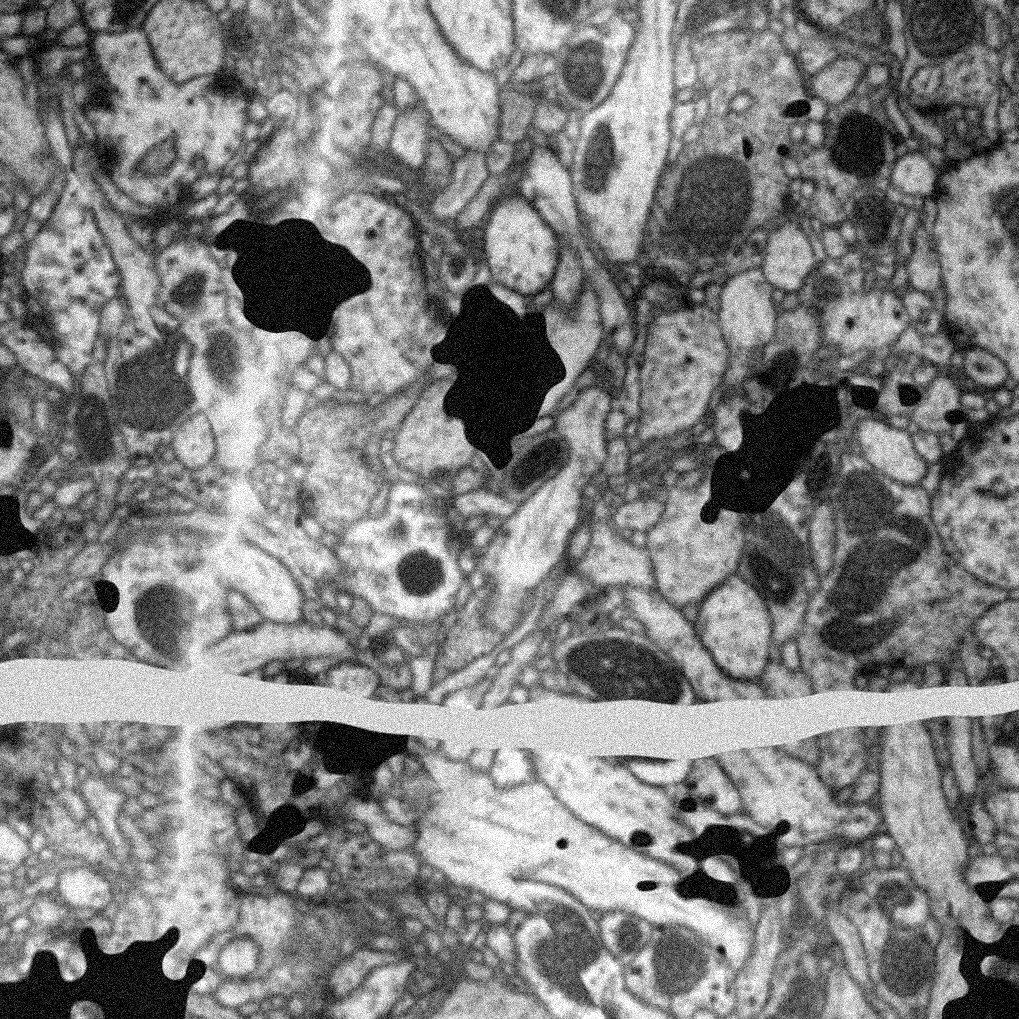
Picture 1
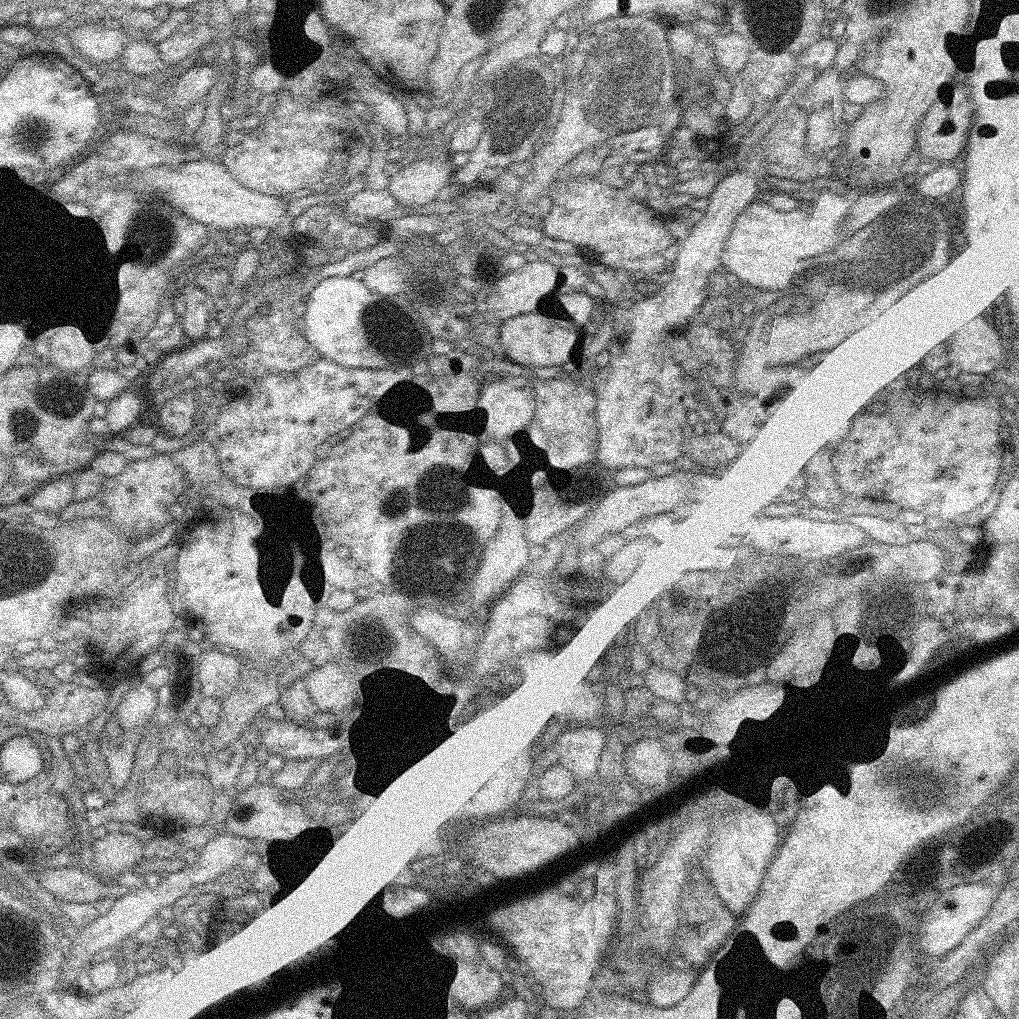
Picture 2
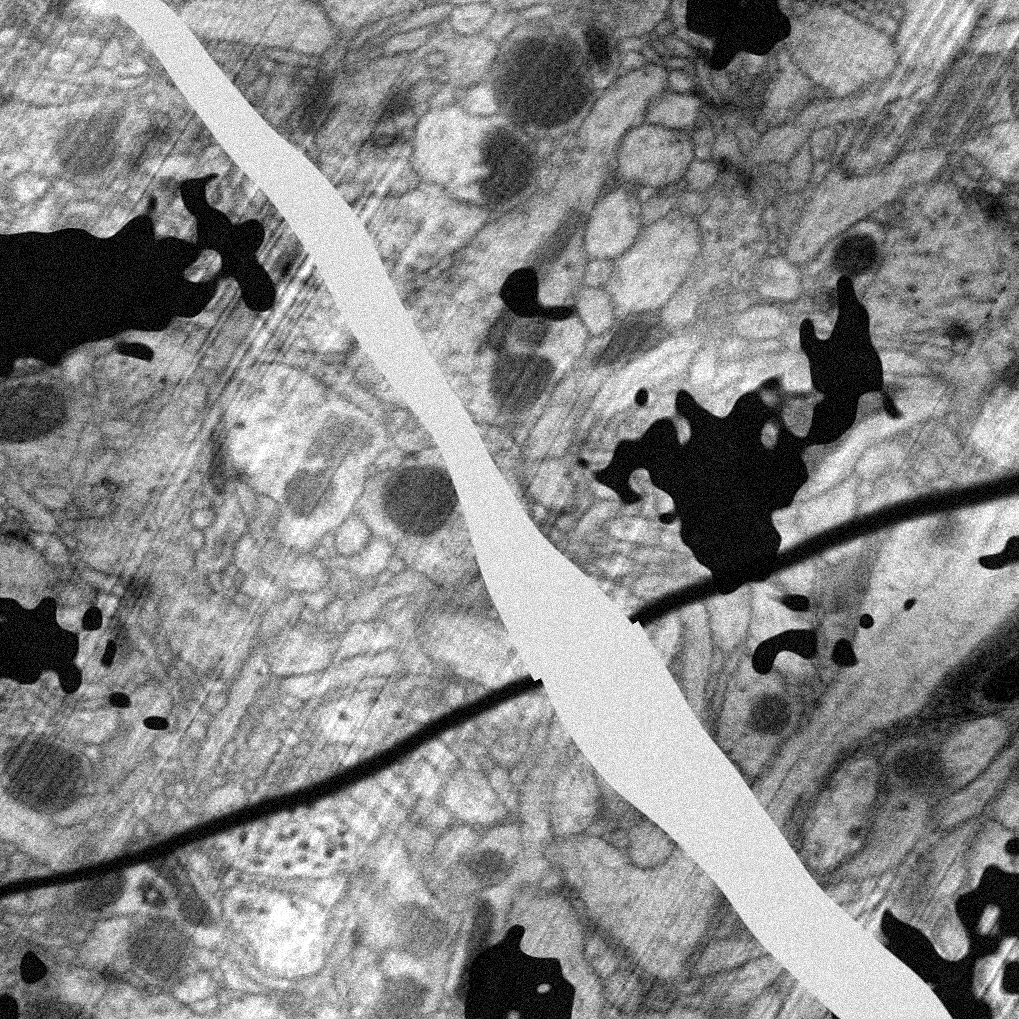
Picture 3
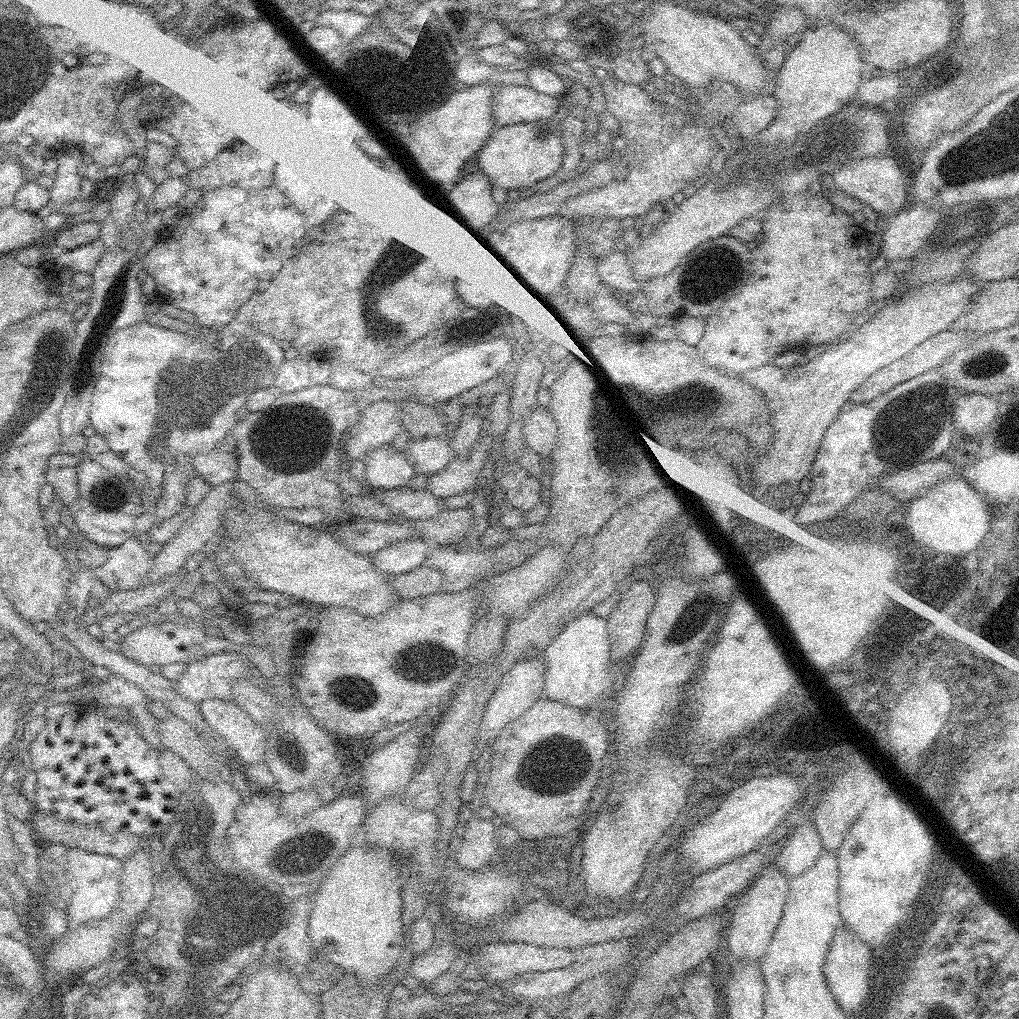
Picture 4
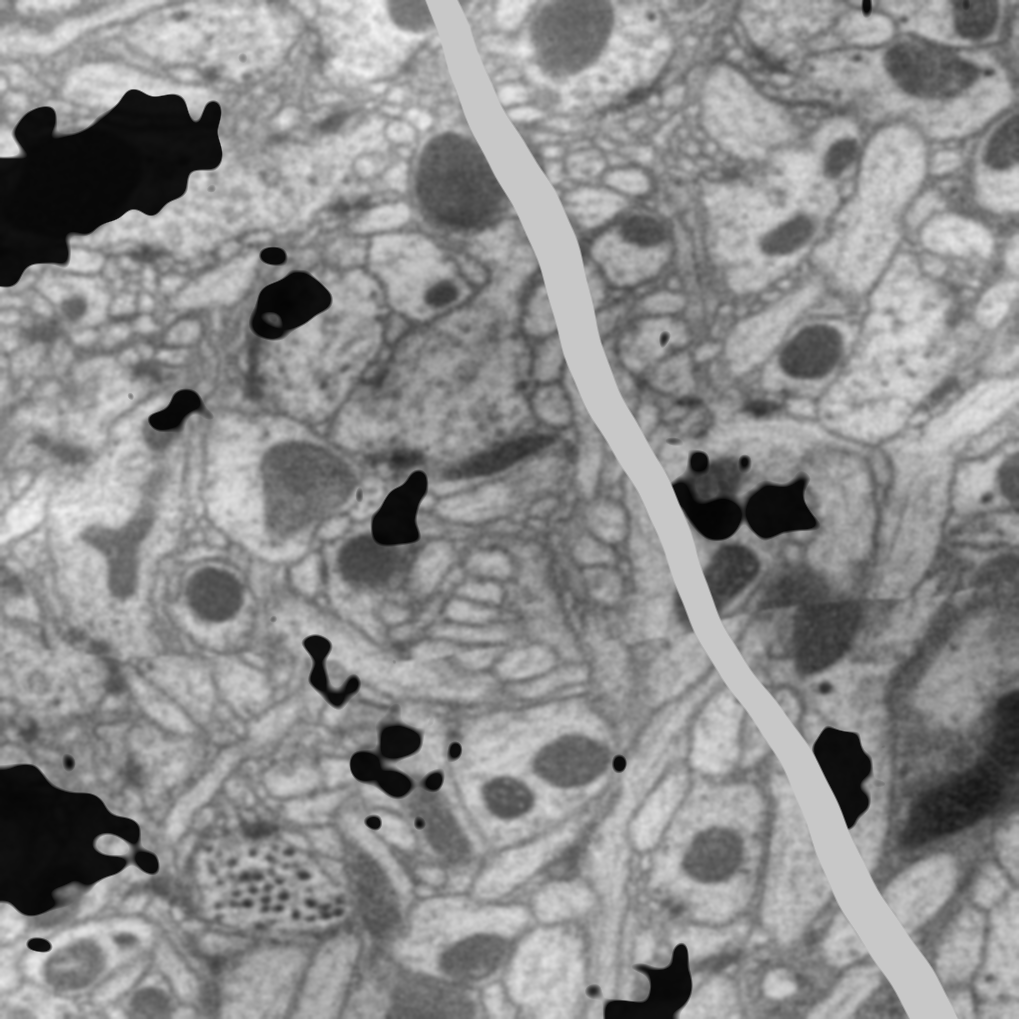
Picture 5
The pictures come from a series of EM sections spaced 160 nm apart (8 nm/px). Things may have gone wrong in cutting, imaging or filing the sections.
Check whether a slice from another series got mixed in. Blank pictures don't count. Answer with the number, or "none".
1

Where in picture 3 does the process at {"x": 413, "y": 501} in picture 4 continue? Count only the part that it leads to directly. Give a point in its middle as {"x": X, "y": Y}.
{"x": 637, "y": 530}

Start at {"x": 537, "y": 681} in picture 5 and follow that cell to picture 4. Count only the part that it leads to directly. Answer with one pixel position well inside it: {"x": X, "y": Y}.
{"x": 423, "y": 581}

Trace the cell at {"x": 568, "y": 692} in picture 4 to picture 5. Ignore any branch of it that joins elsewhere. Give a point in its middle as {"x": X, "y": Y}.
{"x": 716, "y": 738}

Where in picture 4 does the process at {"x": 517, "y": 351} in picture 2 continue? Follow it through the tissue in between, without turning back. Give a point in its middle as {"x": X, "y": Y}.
{"x": 523, "y": 155}

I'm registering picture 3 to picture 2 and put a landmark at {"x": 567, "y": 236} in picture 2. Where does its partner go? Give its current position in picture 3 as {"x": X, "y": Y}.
{"x": 677, "y": 38}

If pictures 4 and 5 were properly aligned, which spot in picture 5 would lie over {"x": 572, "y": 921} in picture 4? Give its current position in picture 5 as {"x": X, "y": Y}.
{"x": 750, "y": 1003}

